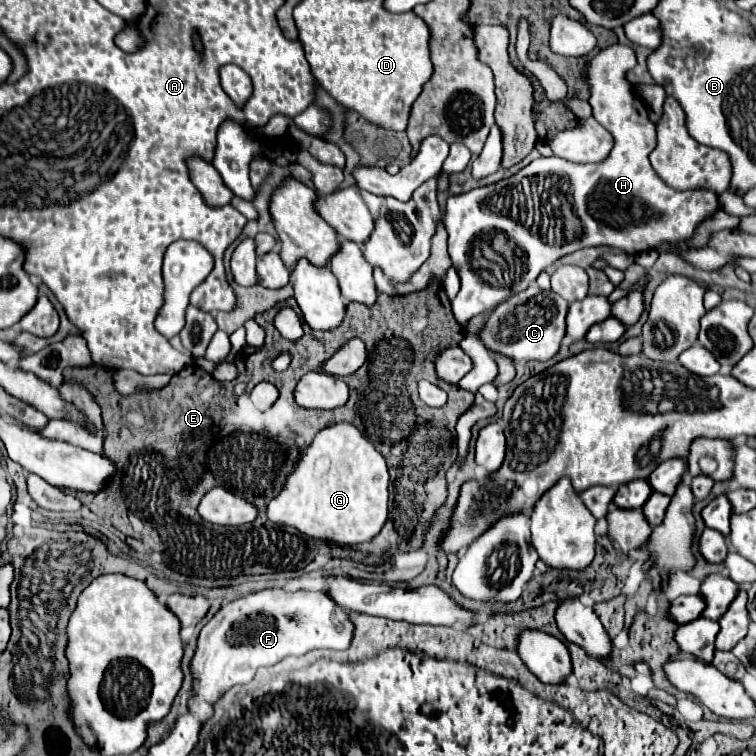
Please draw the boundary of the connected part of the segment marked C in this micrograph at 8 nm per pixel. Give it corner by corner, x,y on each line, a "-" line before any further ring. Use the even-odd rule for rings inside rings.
534,282
528,286
528,290
510,296
506,302
502,302
502,306
488,314
482,330
478,332
478,340
486,346
486,350
502,354
512,362
546,362
558,352
564,338
566,310
568,302
564,298
552,290
540,290

